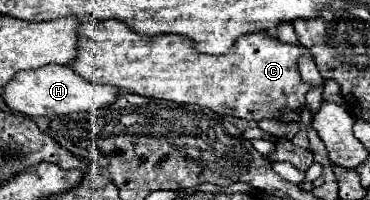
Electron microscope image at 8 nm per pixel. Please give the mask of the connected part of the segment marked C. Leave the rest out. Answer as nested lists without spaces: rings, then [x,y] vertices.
[[[106,20],[86,22],[80,28],[78,58],[70,66],[90,82],[112,84],[120,90],[178,104],[198,104],[218,116],[278,120],[282,110],[300,110],[306,104],[304,96],[312,84],[304,82],[298,72],[298,60],[304,54],[308,54],[308,48],[302,44],[286,44],[258,32],[254,36],[242,36],[234,44],[234,52],[210,56],[198,52],[188,36],[144,36],[122,20]]]

